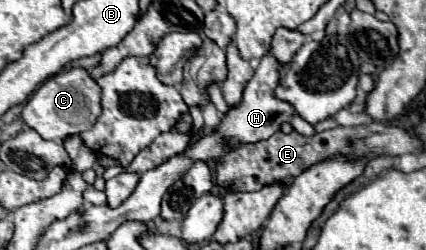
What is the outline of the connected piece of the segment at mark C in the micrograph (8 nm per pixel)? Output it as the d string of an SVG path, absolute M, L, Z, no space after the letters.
M70 68L48 78L28 100L22 110L22 120L26 126L36 130L44 140L64 140L72 134L82 134L90 130L100 112L100 86L90 78L84 68Z

